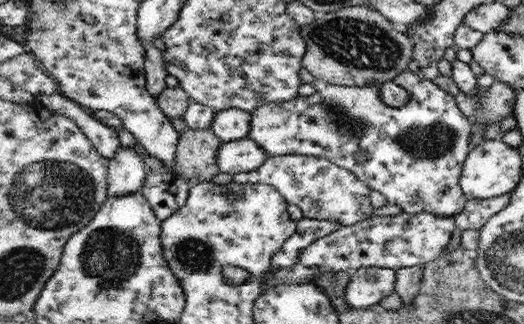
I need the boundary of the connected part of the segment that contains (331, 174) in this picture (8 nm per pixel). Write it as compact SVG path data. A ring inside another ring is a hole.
M303 154L269 156L259 169L251 172L238 172L232 175L237 184L268 184L273 186L288 204L301 208L305 218L330 220L342 226L356 225L373 216L373 207L369 201L371 187L356 177L347 167L337 166L331 159Z

